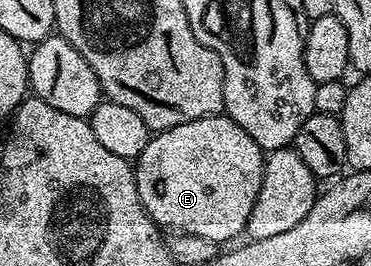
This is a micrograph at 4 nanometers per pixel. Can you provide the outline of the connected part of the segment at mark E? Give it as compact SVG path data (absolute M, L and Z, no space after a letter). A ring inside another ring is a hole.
M227 114L186 121L169 131L155 132L139 159L135 160L138 197L157 228L173 227L173 232L206 237L217 245L224 245L227 239L245 234L250 209L254 209L258 189L262 189L265 158L265 152L260 150L254 137L250 137L250 133L246 133L246 129L239 127Z

